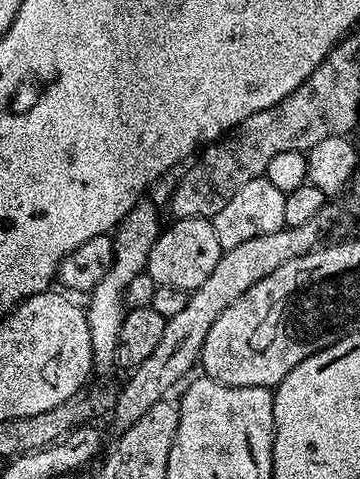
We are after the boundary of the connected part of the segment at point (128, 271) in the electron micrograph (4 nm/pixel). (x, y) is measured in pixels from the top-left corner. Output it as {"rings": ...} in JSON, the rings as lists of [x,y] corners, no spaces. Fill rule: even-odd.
{"rings":[[[143,199],[134,205],[130,214],[118,224],[117,229],[113,230],[114,258],[108,267],[108,275],[104,275],[104,279],[100,279],[100,283],[96,283],[96,287],[90,290],[88,294],[90,302],[85,302],[84,305],[88,319],[88,331],[92,335],[92,359],[94,360],[95,370],[99,374],[108,372],[110,368],[112,370],[115,368],[116,343],[120,337],[120,323],[126,318],[128,312],[124,294],[128,283],[132,283],[132,279],[136,279],[136,275],[146,272],[146,256],[148,251],[152,251],[152,243],[156,243],[159,232],[158,209],[149,199]]]}

